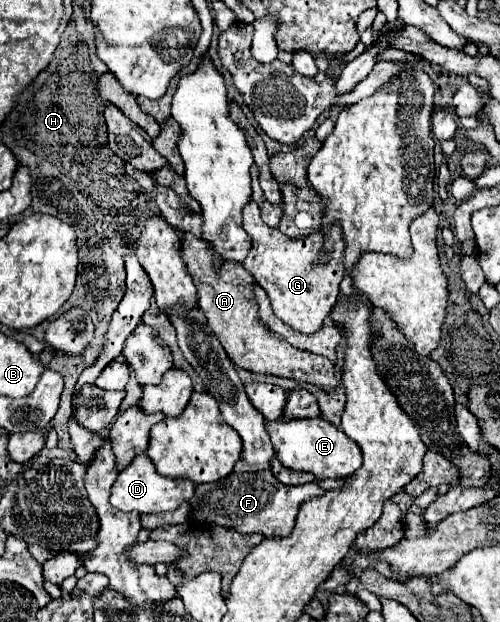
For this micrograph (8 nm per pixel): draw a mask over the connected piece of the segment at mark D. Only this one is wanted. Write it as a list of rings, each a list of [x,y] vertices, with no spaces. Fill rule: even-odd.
[[[147,454],[137,456],[125,470],[119,472],[113,488],[111,488],[111,506],[115,506],[117,510],[123,512],[139,512],[139,514],[149,514],[149,512],[169,512],[179,508],[185,500],[189,500],[193,496],[195,484],[189,480],[171,480],[171,478],[163,478],[155,472],[153,462],[149,460]]]

